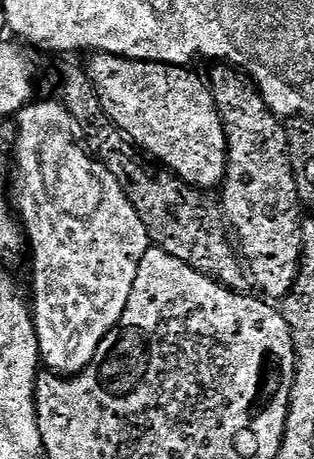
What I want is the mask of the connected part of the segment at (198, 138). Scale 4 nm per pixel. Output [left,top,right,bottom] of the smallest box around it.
[86,53,228,192]

